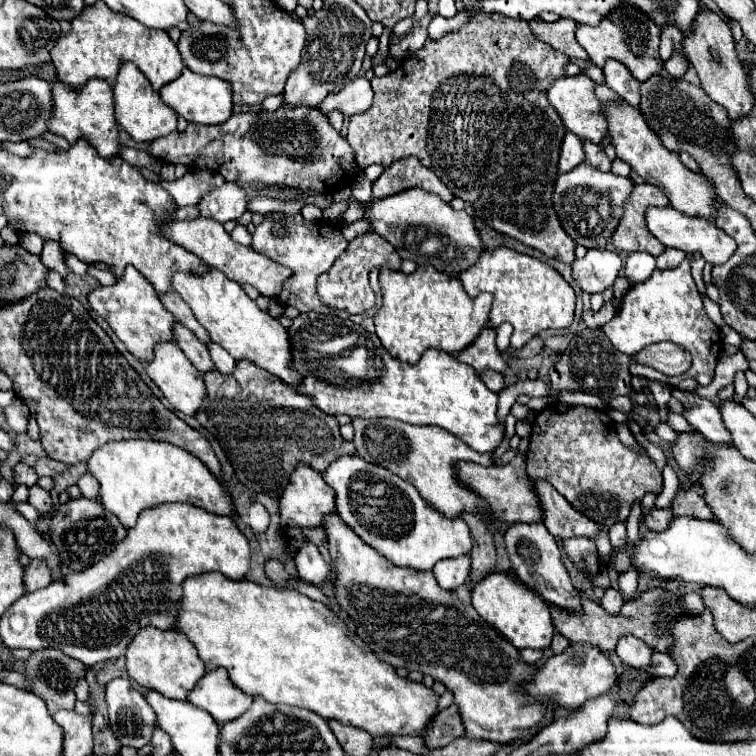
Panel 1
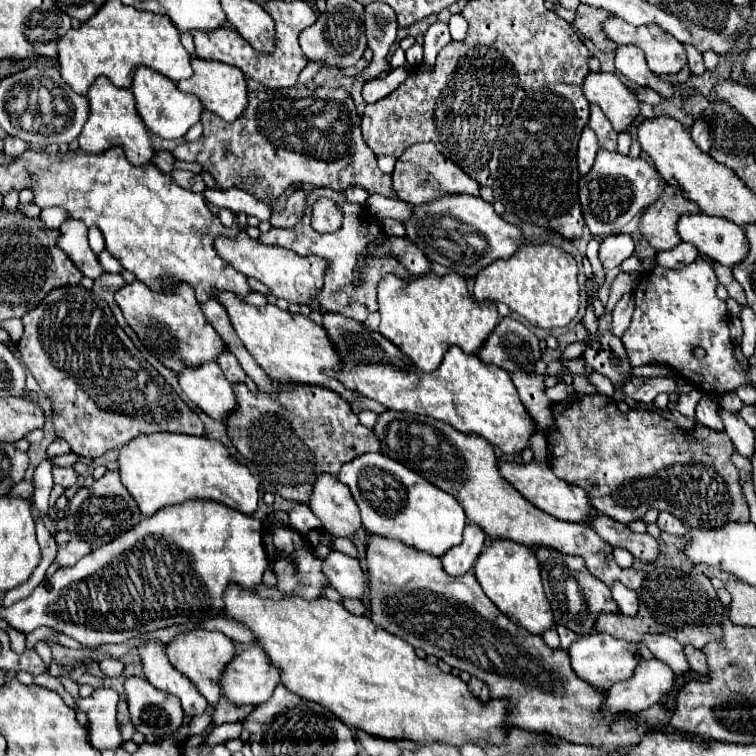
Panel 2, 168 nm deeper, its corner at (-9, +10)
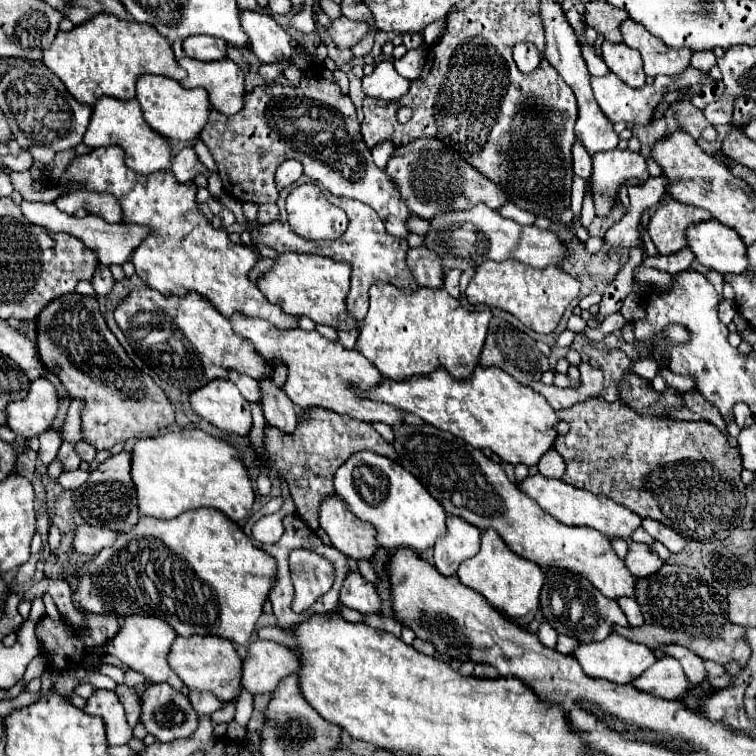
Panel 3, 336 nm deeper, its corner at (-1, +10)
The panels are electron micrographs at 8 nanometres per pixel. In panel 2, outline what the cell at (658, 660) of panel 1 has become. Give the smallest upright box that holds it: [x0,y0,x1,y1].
[684,646,706,674]

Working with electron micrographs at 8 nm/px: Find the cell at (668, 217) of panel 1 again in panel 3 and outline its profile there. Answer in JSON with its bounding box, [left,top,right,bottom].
[688,220,748,274]

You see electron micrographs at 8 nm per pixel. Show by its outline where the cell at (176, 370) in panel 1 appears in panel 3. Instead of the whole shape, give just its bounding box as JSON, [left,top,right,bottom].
[190,380,252,436]

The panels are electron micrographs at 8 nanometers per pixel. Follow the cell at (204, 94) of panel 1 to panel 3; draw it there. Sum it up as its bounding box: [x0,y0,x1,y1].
[178,56,244,116]

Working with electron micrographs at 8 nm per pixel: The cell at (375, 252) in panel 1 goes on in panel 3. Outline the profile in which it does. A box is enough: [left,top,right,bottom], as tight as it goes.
[408,248,446,288]

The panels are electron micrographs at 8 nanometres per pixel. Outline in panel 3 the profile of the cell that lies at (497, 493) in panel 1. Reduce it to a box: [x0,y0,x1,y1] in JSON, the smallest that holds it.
[518,474,642,540]

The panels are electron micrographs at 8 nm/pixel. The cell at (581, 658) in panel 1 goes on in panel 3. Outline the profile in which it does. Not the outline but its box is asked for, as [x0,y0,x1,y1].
[574,634,656,684]

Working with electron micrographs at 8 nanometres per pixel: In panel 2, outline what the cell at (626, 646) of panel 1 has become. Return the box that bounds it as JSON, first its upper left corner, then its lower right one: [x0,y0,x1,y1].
[642,634,688,674]

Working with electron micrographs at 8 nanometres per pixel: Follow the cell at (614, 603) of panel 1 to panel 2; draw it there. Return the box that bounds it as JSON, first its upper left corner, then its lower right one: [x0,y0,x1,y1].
[612,582,638,616]

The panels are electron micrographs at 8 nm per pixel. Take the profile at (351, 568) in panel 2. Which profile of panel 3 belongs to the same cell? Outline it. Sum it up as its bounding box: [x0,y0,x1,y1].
[340,572,380,614]

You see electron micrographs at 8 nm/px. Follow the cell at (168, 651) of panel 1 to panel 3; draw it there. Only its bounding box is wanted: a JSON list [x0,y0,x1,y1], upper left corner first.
[168,636,242,700]

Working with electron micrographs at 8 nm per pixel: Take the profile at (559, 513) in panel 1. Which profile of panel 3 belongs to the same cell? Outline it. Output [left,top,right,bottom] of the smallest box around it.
[626,540,664,578]

